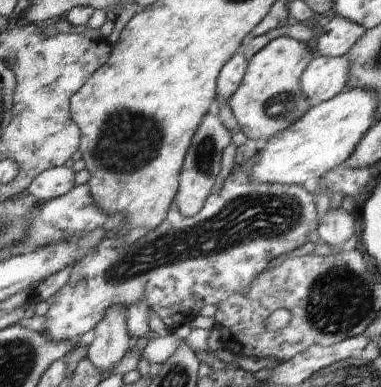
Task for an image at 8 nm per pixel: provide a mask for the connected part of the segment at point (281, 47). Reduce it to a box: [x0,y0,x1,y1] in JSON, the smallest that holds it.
[230,35,318,143]

